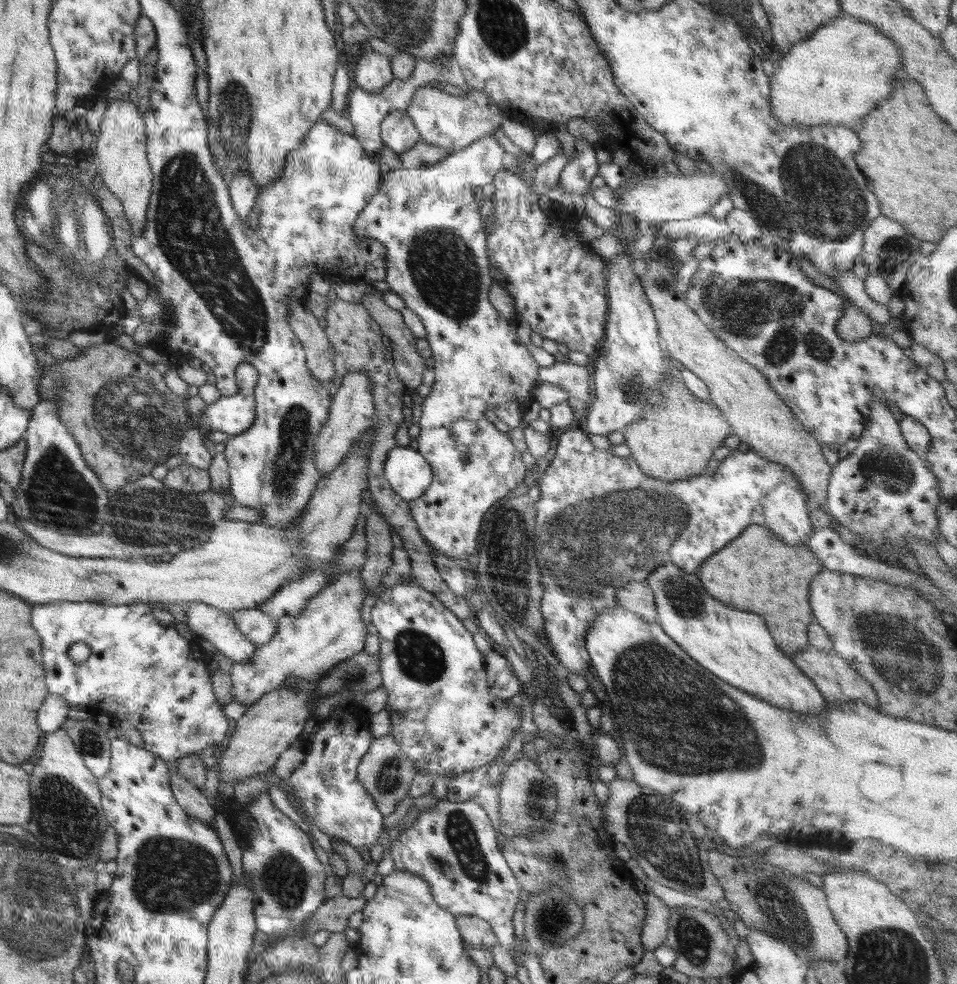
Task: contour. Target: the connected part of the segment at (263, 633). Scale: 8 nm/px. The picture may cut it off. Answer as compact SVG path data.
M257 607L232 611L230 615L236 628L255 645L265 644L276 633L278 618L260 611Z

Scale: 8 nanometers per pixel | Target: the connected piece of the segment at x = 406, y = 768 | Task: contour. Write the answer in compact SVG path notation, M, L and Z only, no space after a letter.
M392 735L375 738L370 750L366 752L365 756L362 756L357 768L359 782L372 795L378 810L384 816L392 814L396 810L398 802L407 796L416 774L414 761L406 755L406 752L402 751Z

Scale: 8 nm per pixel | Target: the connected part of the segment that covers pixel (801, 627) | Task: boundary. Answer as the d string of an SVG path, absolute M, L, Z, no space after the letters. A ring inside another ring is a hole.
M750 524L738 538L709 556L696 573L704 590L714 600L762 616L777 648L786 656L792 656L809 646L808 627L814 618L808 586L822 569L822 564L814 558L814 552L810 552L806 543L790 548L768 528Z

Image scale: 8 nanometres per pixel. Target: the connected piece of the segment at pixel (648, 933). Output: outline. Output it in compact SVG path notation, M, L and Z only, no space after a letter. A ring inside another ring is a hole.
M647 892L645 908L646 919L642 928L642 944L646 951L653 952L656 946L660 946L662 942L667 940L667 930L672 908L666 906L652 892Z

